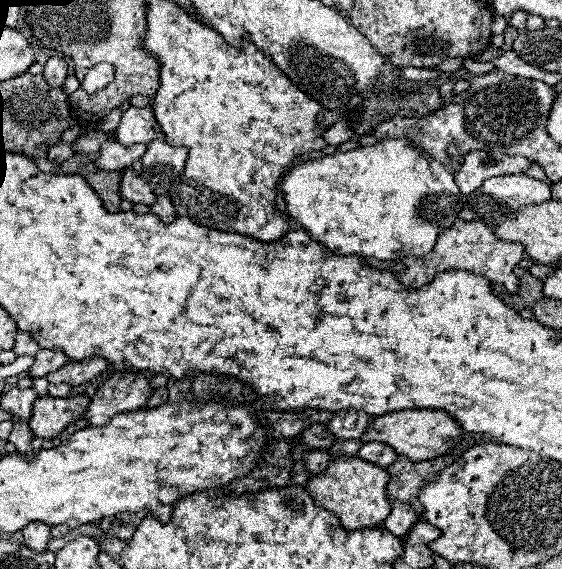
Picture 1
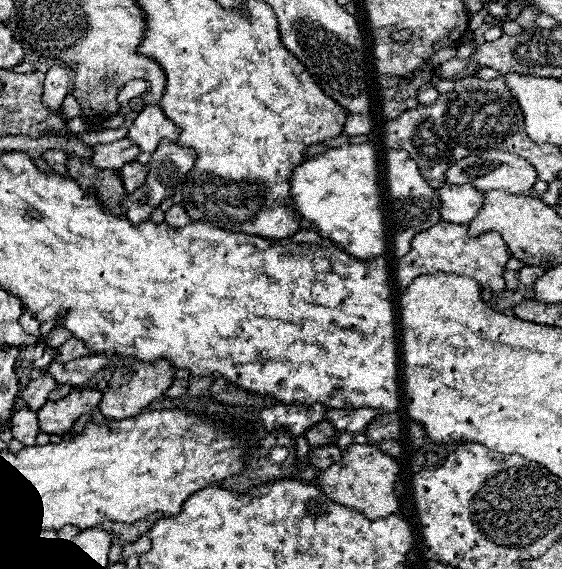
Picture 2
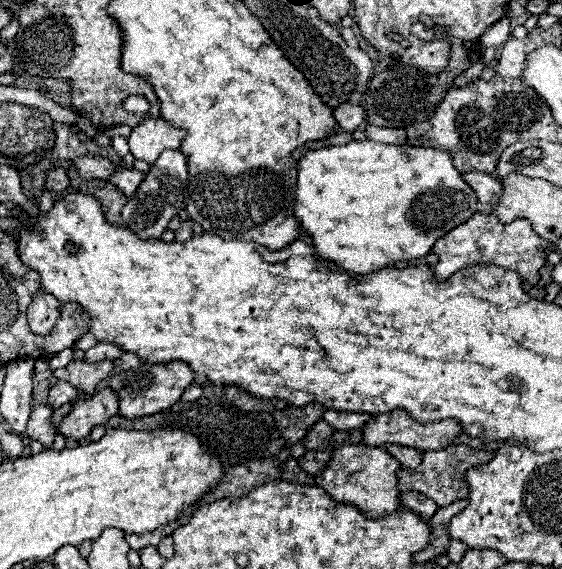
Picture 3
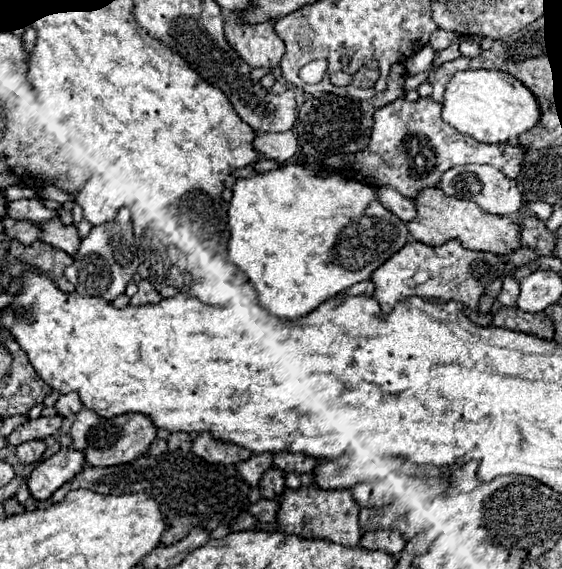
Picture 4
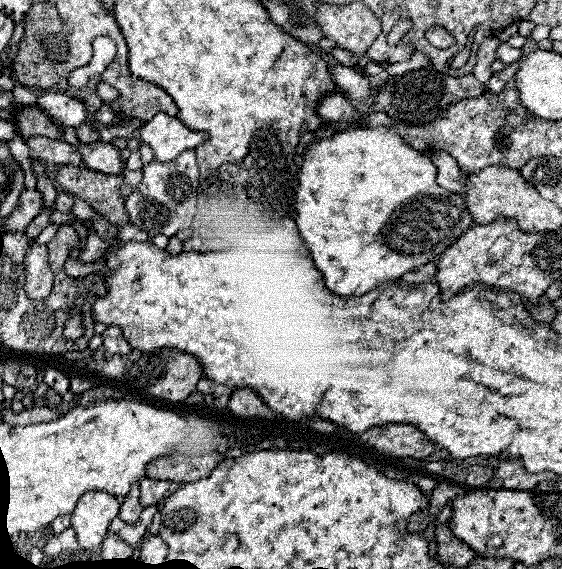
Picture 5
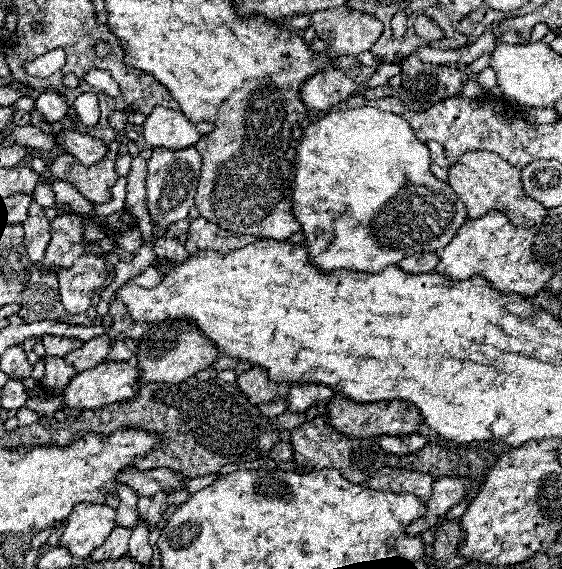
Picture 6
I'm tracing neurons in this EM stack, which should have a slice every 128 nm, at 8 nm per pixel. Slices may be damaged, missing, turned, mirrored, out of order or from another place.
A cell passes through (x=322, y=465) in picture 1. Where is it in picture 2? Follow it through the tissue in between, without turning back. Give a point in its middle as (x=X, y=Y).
(x=322, y=458)

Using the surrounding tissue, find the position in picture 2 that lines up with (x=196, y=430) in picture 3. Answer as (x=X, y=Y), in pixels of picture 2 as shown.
(x=185, y=423)

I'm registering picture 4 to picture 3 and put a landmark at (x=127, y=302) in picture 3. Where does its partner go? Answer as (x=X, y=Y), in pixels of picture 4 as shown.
(x=83, y=362)

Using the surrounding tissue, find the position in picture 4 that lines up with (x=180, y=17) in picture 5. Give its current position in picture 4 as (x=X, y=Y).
(x=87, y=72)

